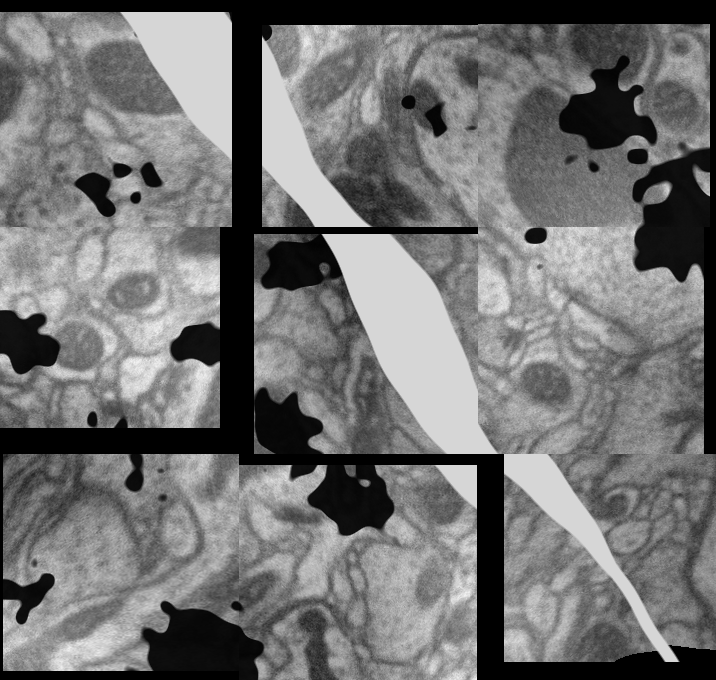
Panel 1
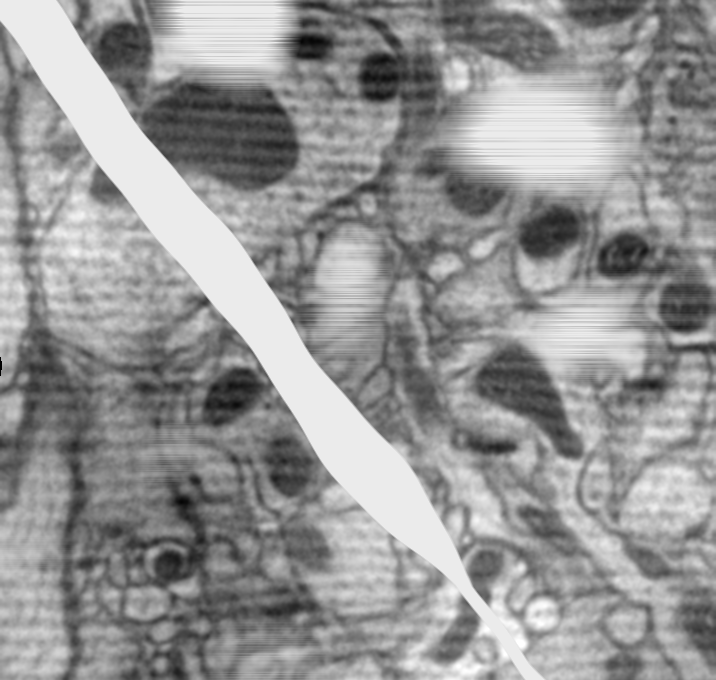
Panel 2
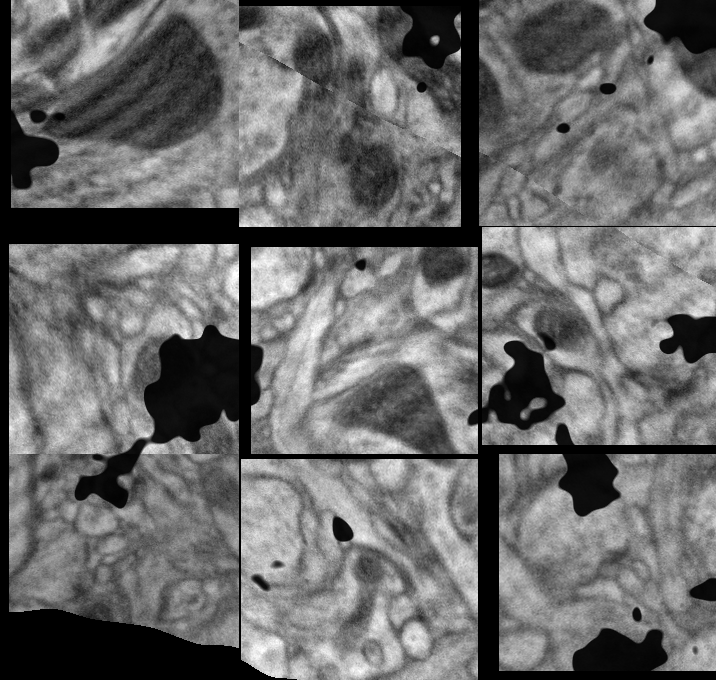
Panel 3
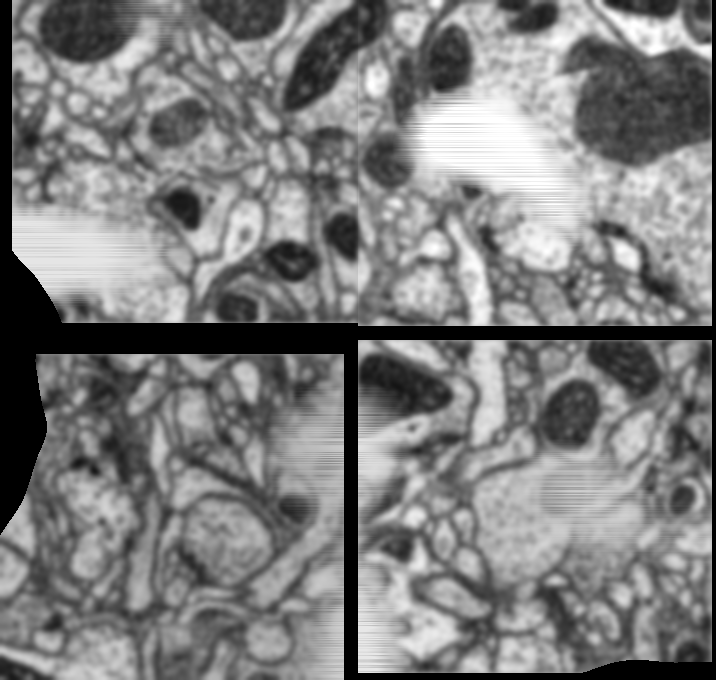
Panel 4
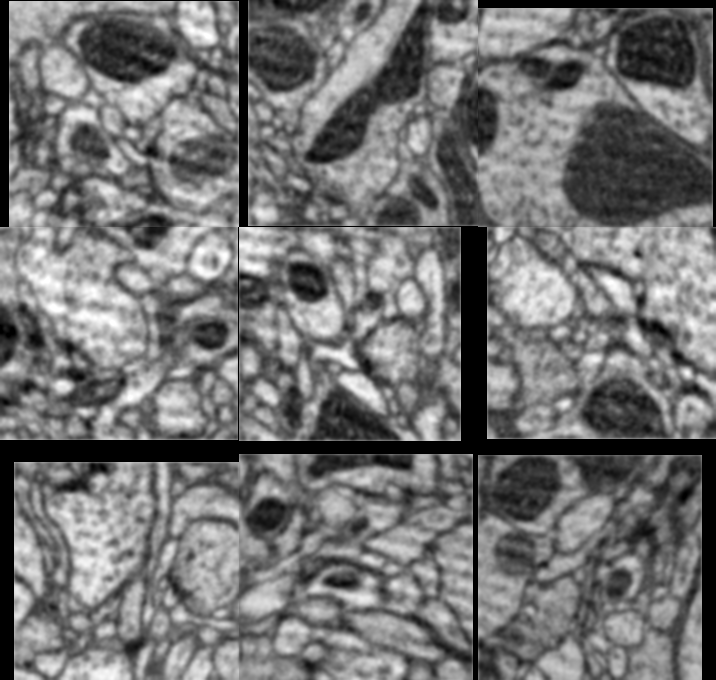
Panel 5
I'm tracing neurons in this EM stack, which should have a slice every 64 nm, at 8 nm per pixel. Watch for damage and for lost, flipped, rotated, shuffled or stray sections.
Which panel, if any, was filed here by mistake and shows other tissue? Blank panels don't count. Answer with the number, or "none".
none

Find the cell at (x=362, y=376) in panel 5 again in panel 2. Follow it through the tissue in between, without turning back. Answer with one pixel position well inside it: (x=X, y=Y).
(x=467, y=353)

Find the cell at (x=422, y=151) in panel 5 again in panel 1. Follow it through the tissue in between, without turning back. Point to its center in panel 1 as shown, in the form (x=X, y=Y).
(x=371, y=101)

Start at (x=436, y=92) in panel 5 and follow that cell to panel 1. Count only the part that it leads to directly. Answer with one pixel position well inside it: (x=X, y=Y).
(x=402, y=50)

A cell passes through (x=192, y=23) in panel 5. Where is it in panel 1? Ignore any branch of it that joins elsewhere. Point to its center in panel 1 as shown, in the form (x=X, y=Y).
(x=26, y=29)

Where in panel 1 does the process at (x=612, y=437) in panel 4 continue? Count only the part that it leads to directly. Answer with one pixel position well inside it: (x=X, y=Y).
(x=561, y=441)

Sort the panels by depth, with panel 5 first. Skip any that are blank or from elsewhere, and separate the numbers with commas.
5, 4, 3, 2, 1

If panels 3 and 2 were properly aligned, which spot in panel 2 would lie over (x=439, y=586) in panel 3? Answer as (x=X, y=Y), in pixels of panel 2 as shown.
(x=567, y=556)

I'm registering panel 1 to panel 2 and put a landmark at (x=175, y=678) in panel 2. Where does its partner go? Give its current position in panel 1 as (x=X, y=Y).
(x=585, y=621)

